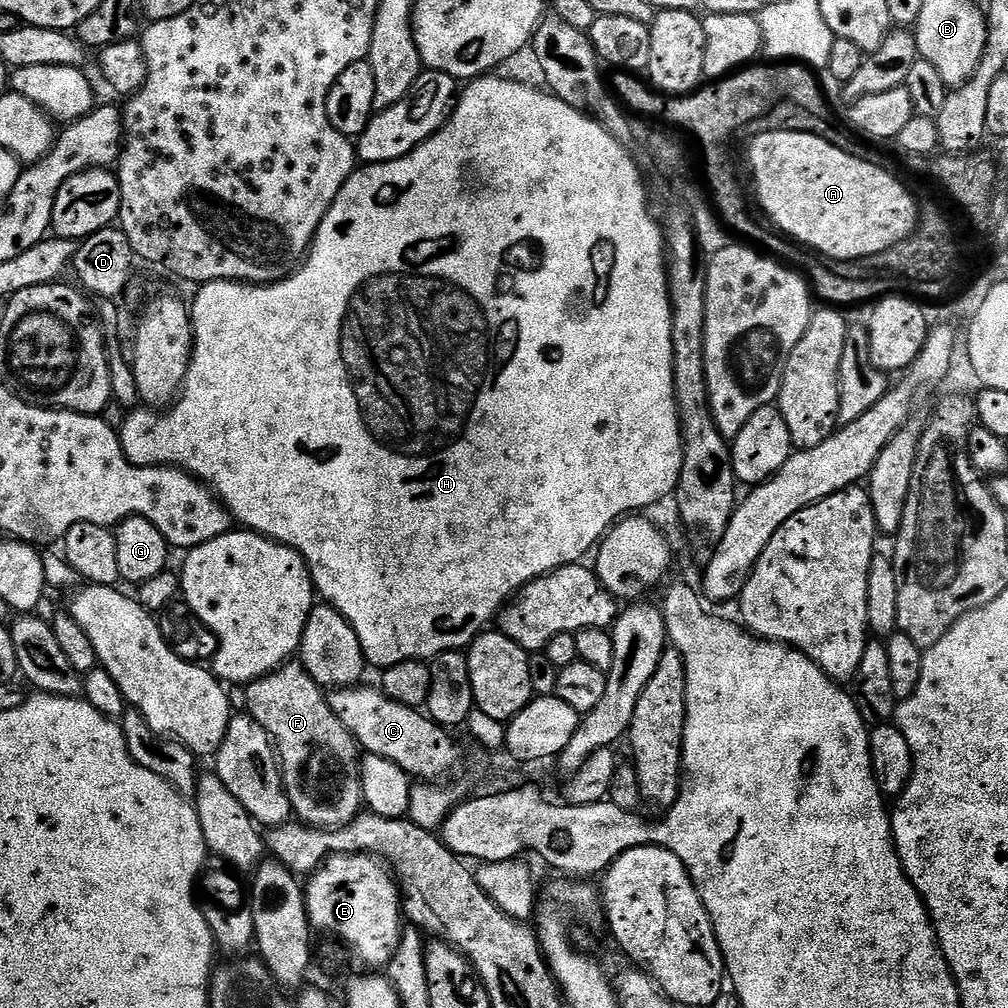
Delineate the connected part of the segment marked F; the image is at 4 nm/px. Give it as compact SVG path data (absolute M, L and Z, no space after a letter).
M289 662L284 667L254 680L244 688L246 694L247 715L268 731L276 749L280 765L280 777L284 783L284 792L292 804L292 811L299 823L310 828L335 830L345 828L360 815L364 804L362 782L360 781L360 764L362 749L356 740L338 722L334 710L328 704L325 689L316 684L299 662Z

